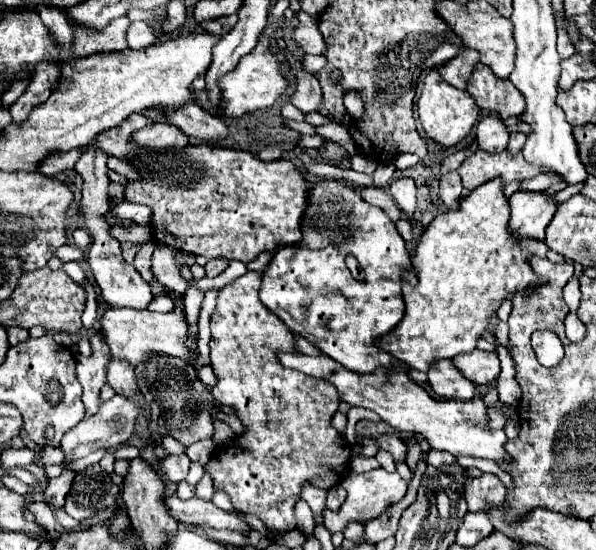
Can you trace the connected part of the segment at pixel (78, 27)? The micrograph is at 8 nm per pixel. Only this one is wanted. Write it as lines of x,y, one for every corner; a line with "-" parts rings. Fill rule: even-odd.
126,16
110,20
110,24
102,32
94,32
82,24
74,24
68,20
72,28
72,54
88,56
98,52
118,52
128,48
126,30
130,20

